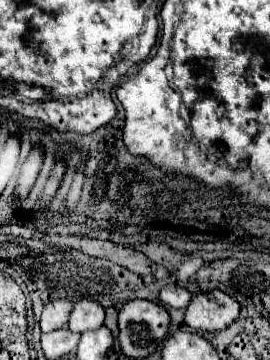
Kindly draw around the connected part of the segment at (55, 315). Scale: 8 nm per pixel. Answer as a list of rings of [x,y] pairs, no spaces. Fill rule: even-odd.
[[[54,299],[46,303],[42,311],[42,319],[40,319],[42,331],[54,331],[54,329],[66,327],[70,309],[72,309],[72,303],[68,299]]]

